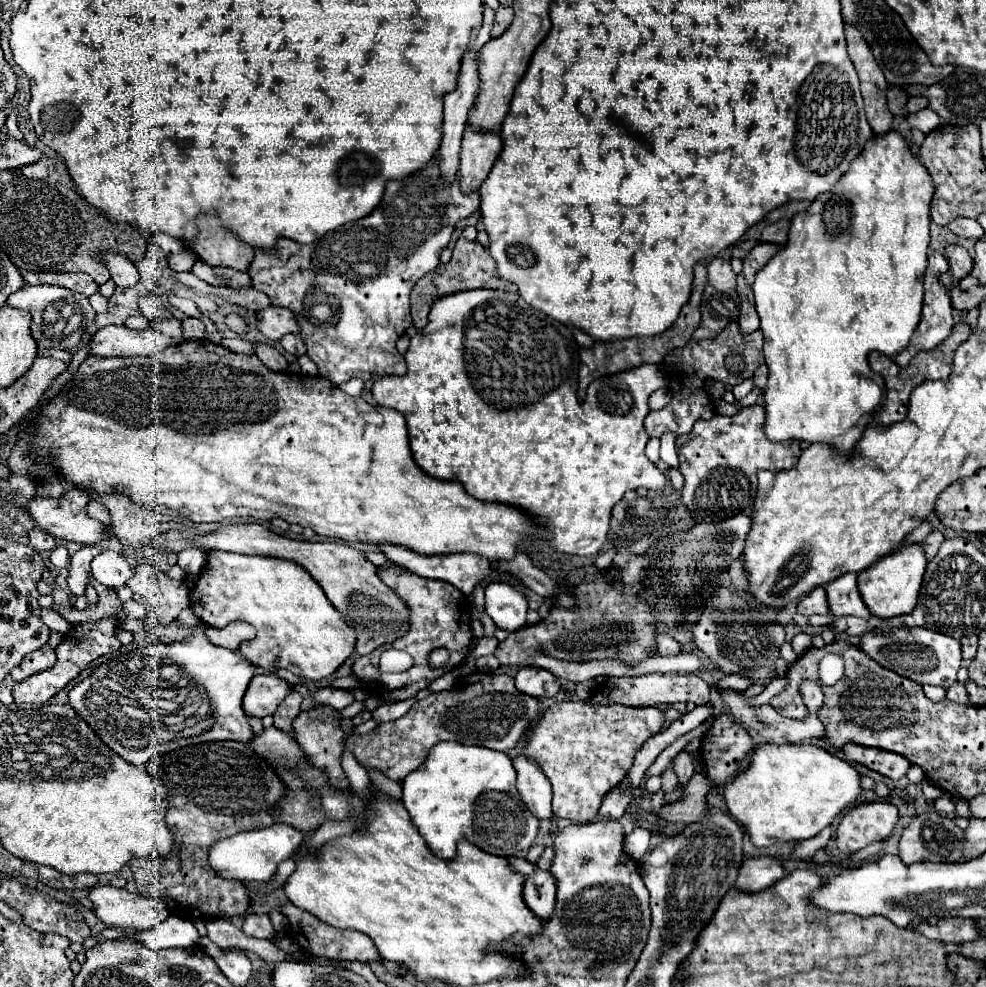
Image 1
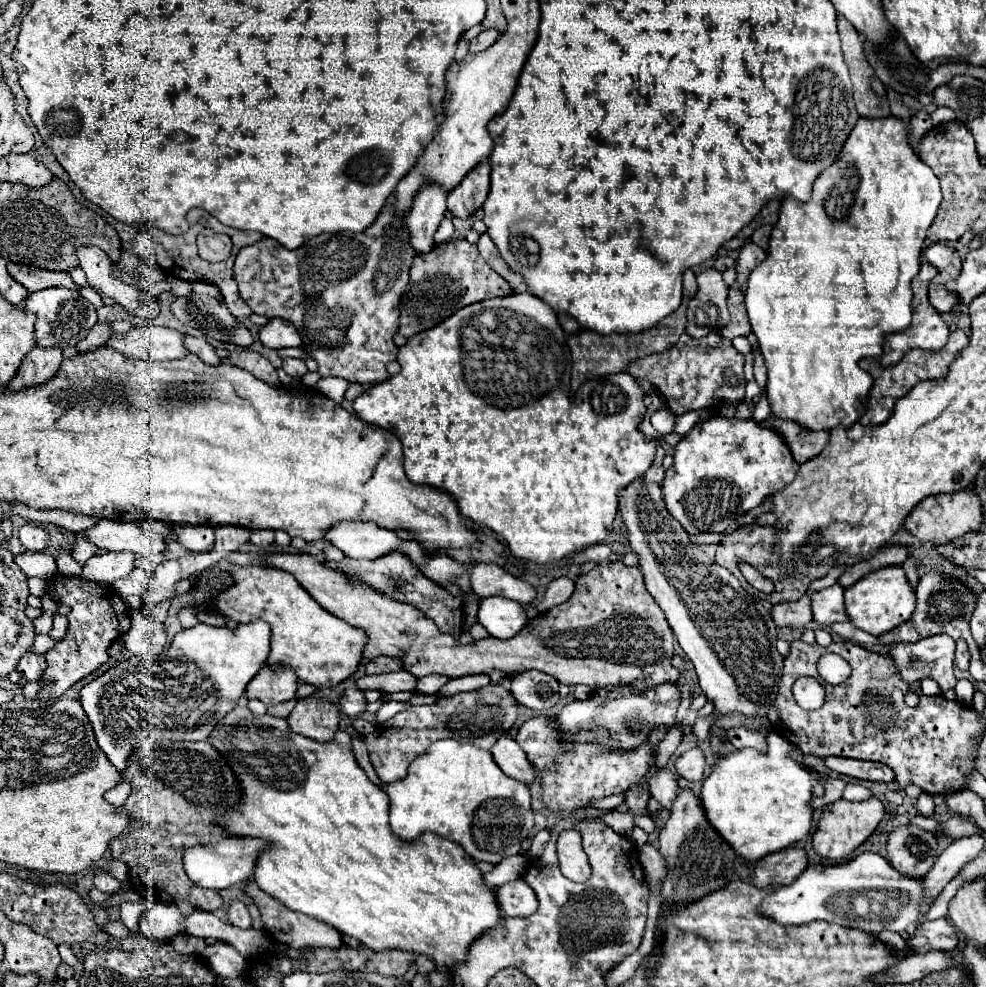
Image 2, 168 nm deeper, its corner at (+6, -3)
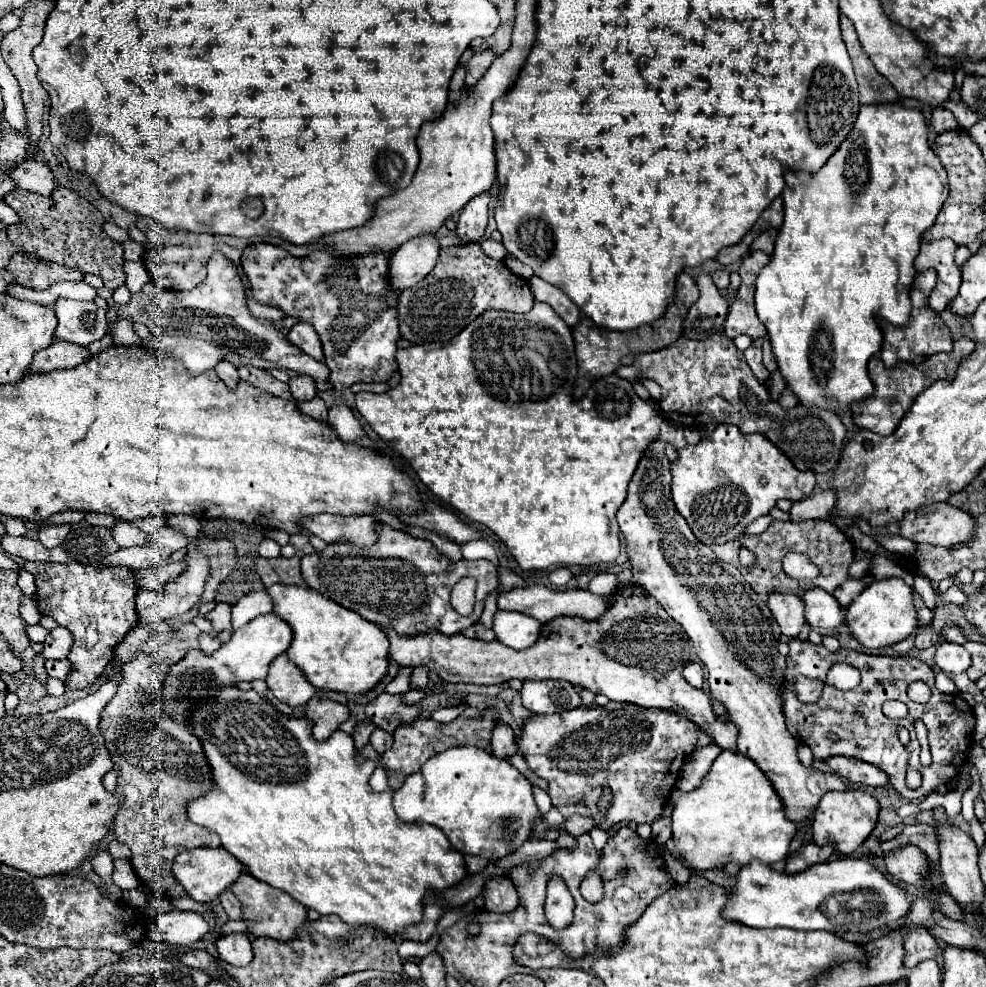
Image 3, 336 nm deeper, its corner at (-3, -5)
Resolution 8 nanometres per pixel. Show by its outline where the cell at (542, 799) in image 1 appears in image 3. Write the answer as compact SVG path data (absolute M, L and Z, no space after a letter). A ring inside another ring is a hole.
M498 722L498 726L492 732L492 754L500 760L508 760L512 754L516 754L516 736L510 726Z

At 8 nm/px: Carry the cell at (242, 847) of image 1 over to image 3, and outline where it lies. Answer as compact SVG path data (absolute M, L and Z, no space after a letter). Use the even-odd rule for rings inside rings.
M222 846L218 848L192 848L174 858L172 864L174 876L180 880L180 884L186 888L190 898L198 902L212 902L220 896L220 892L228 890L244 872L244 866L240 860L236 860L230 852L226 852Z

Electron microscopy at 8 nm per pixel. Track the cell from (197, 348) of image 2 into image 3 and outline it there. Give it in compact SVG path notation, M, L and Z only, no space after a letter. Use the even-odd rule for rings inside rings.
M220 360L220 362L216 364L214 372L218 374L218 378L222 378L222 380L228 384L228 388L234 388L234 384L238 384L238 380L240 380L236 366L230 364L228 360Z

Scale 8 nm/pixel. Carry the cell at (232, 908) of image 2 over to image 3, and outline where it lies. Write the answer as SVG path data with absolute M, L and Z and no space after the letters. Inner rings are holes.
M230 890L220 894L220 902L222 902L226 914L230 916L230 920L242 920L242 904L238 902L238 898Z

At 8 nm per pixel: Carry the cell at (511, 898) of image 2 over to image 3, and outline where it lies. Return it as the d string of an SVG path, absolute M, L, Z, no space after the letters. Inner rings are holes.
M496 876L484 886L484 904L490 912L508 914L520 906L520 894L508 876Z

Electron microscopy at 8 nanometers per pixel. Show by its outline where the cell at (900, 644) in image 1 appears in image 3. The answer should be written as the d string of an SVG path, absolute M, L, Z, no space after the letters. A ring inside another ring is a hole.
M940 642L940 644L936 646L934 664L936 664L938 670L942 670L944 674L960 674L960 672L966 672L966 668L970 666L970 654L968 654L966 648L960 646L960 644Z

